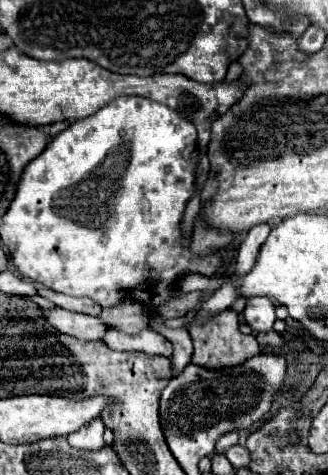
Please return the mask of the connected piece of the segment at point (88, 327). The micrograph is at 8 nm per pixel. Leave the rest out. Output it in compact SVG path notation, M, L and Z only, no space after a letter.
M53 309L53 311L43 311L43 315L49 319L49 323L75 339L81 341L95 341L101 339L109 327L101 321L101 317L93 317L87 313L75 313L75 311L65 311L65 309Z

